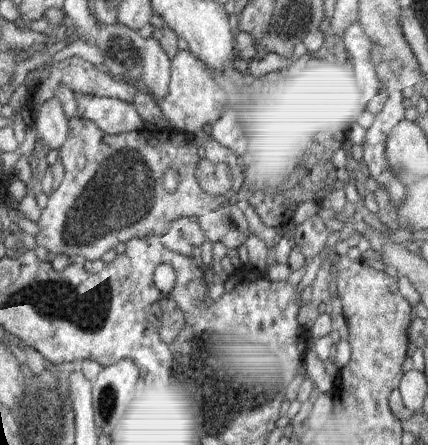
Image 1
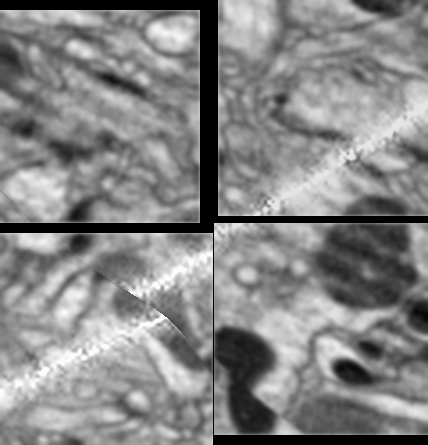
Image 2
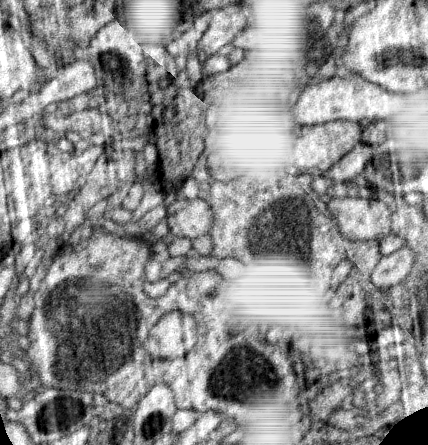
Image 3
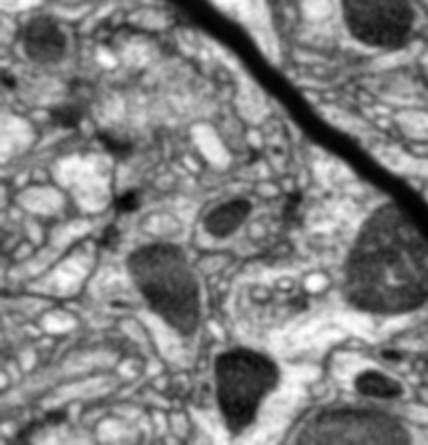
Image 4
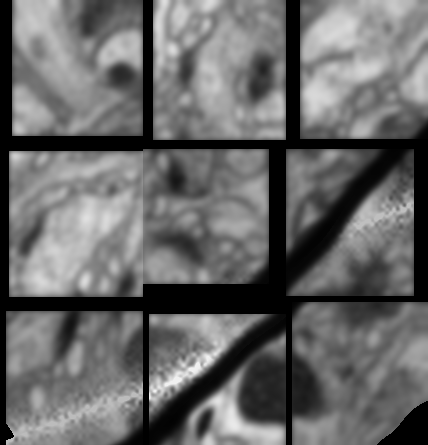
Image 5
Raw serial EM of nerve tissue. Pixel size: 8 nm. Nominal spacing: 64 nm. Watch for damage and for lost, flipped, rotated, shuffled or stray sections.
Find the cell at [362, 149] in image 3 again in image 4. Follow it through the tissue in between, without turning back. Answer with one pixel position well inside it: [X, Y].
[45, 202]

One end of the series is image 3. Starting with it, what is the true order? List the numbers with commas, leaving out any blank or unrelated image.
3, 5, 1, 2, 4

